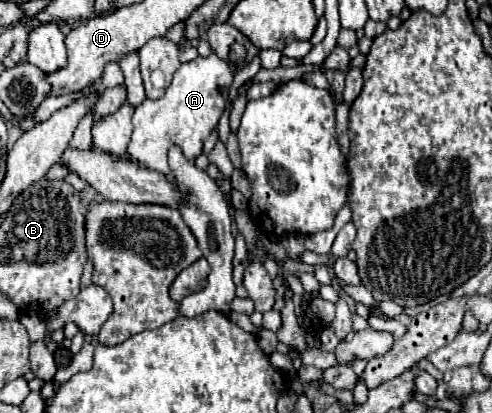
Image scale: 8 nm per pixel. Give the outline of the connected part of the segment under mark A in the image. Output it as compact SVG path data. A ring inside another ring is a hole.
M214 52L208 58L196 58L194 62L182 64L176 70L172 84L170 88L166 88L166 94L162 98L146 98L140 106L136 106L132 116L132 140L128 144L126 156L120 158L172 178L168 166L168 150L172 146L178 146L190 162L194 162L202 154L204 140L218 126L218 120L224 112L224 102L228 98L232 78L234 72L230 64L220 60Z

